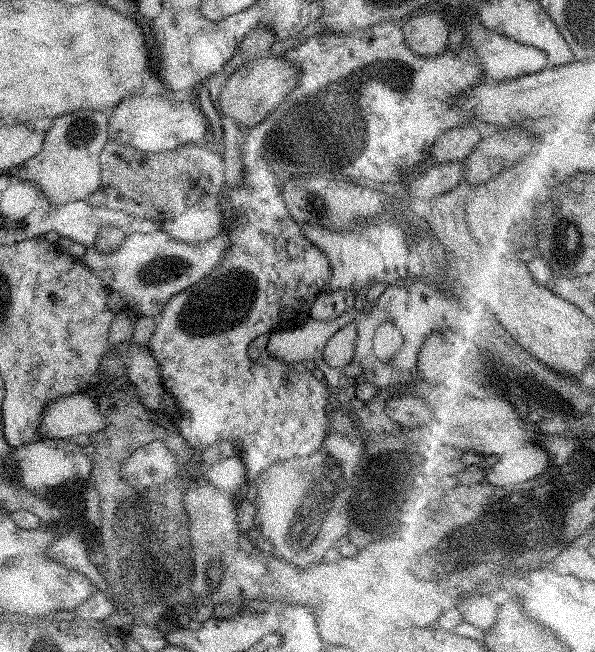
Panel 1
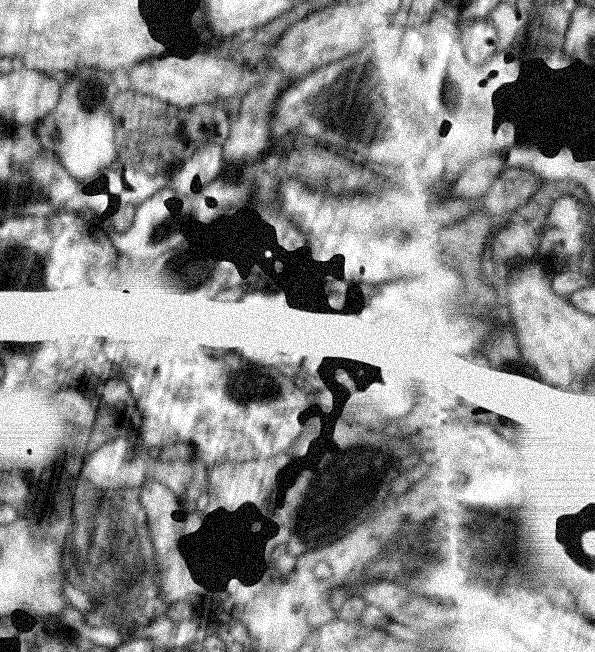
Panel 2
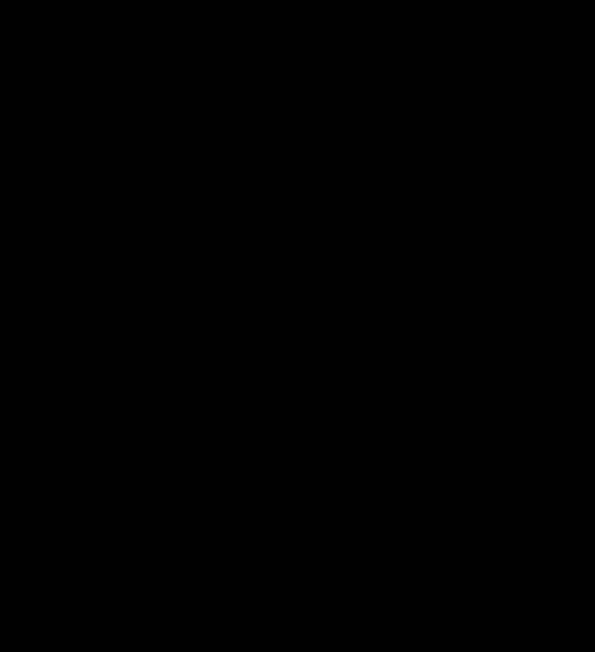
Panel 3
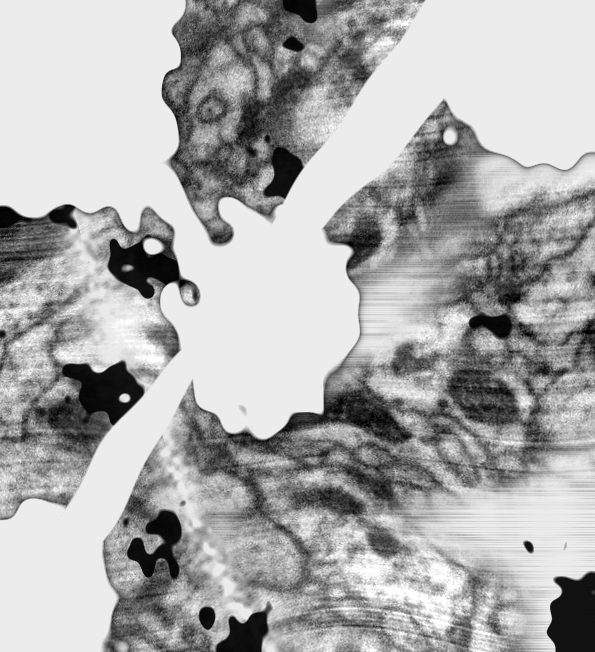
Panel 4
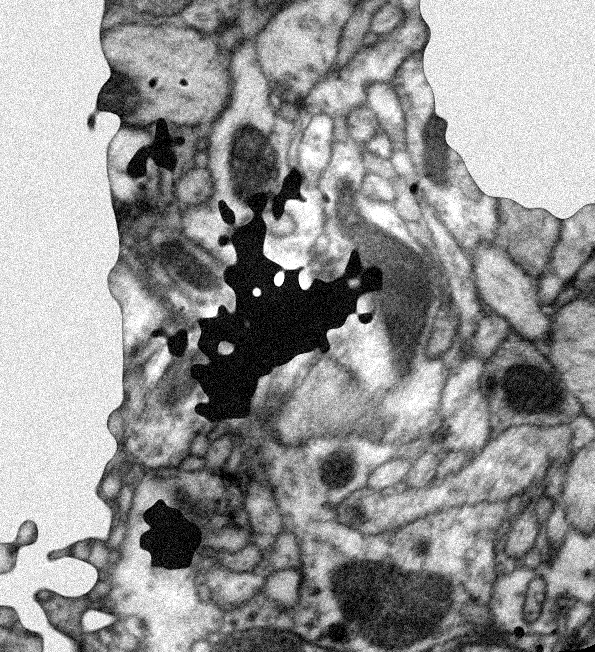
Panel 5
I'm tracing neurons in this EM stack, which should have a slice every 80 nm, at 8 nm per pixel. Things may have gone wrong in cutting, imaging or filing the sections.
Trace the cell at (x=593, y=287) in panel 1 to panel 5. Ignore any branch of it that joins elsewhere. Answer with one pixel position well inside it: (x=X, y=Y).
(x=249, y=152)

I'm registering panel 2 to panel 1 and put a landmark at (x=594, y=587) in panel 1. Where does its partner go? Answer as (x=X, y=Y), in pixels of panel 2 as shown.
(x=579, y=627)

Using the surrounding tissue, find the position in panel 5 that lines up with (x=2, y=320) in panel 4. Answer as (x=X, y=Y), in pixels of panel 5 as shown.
(x=477, y=538)

